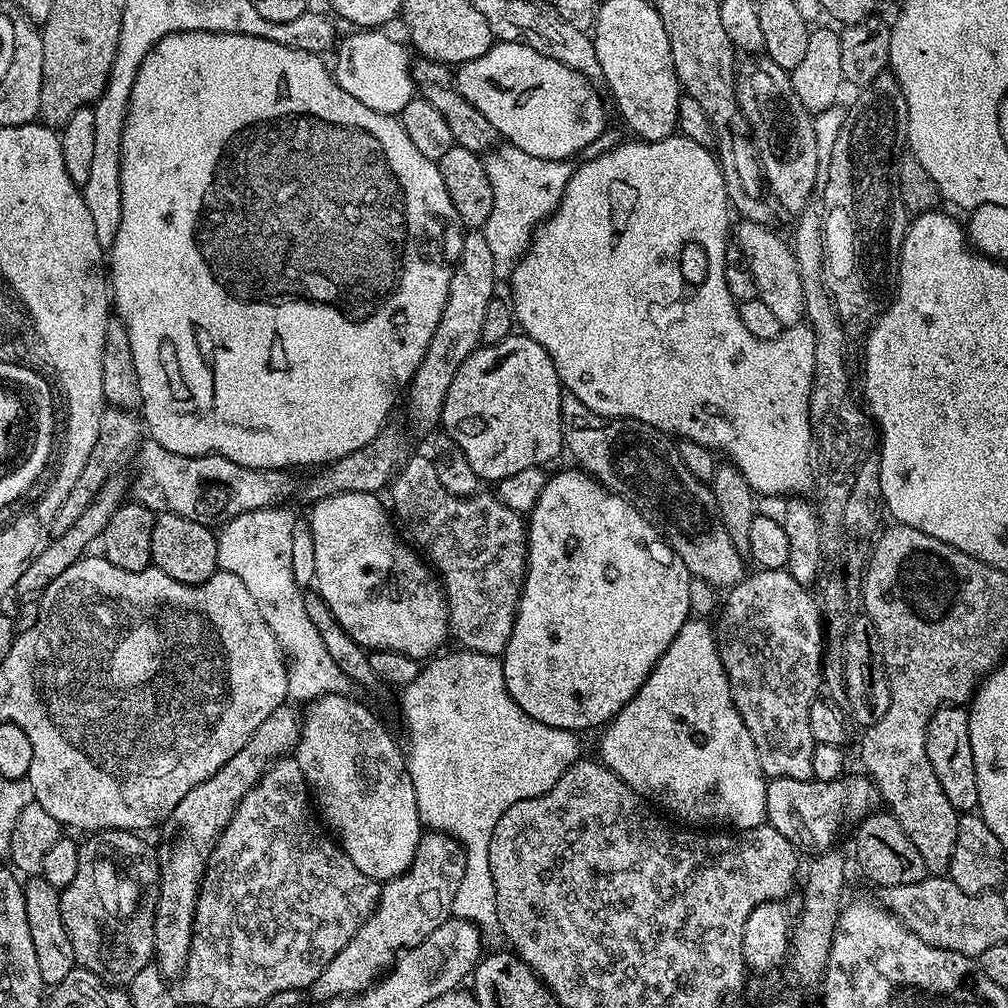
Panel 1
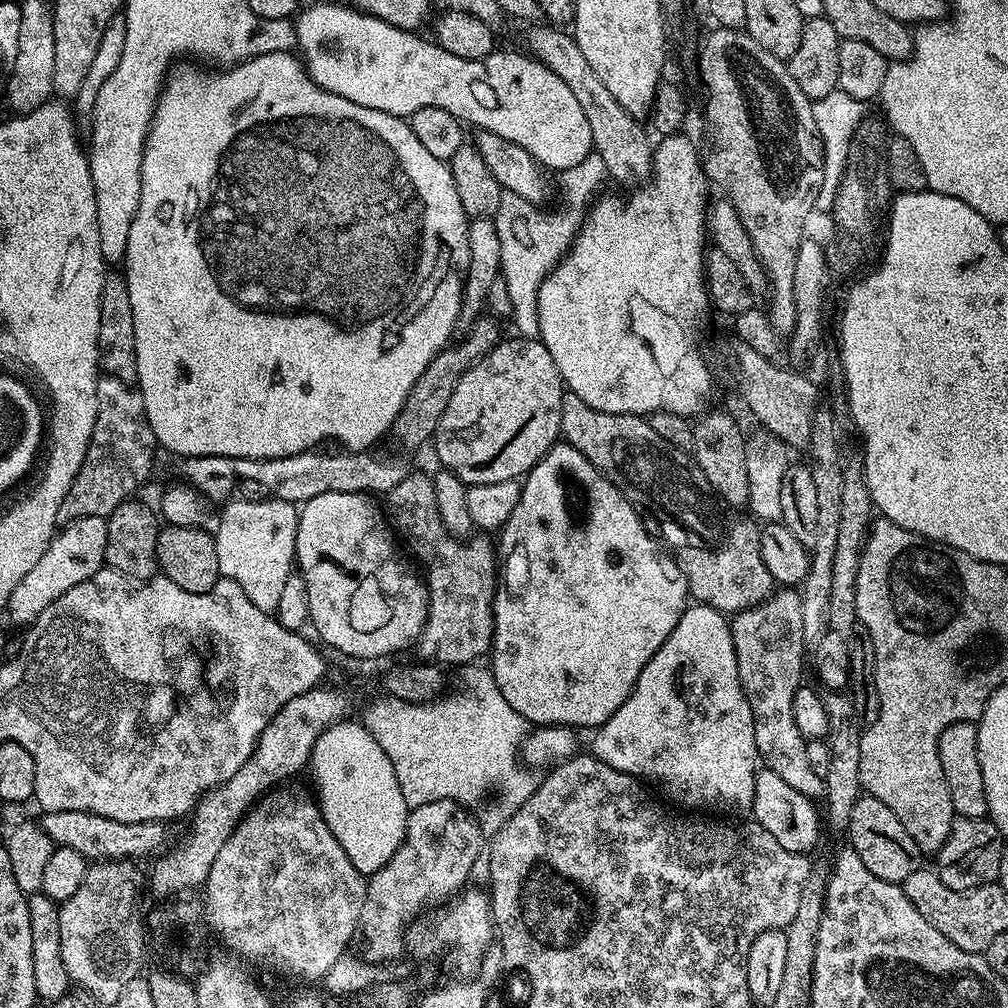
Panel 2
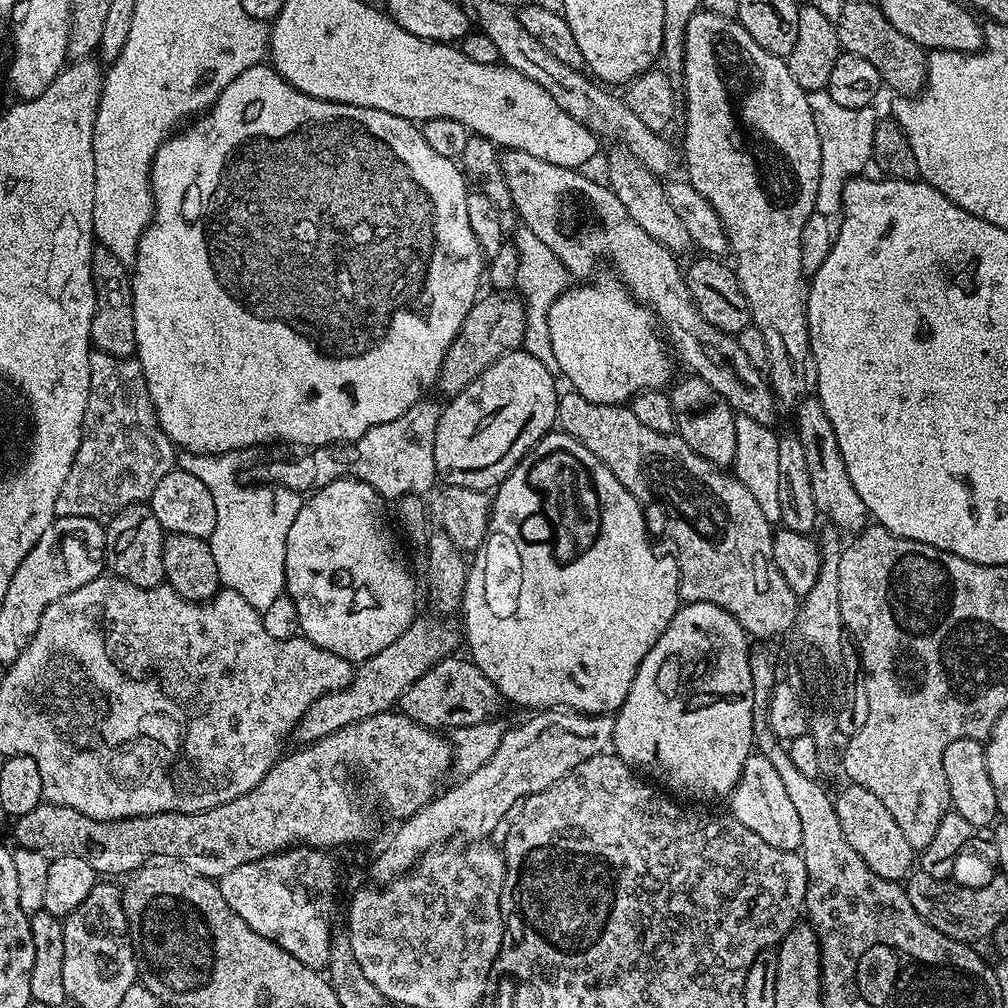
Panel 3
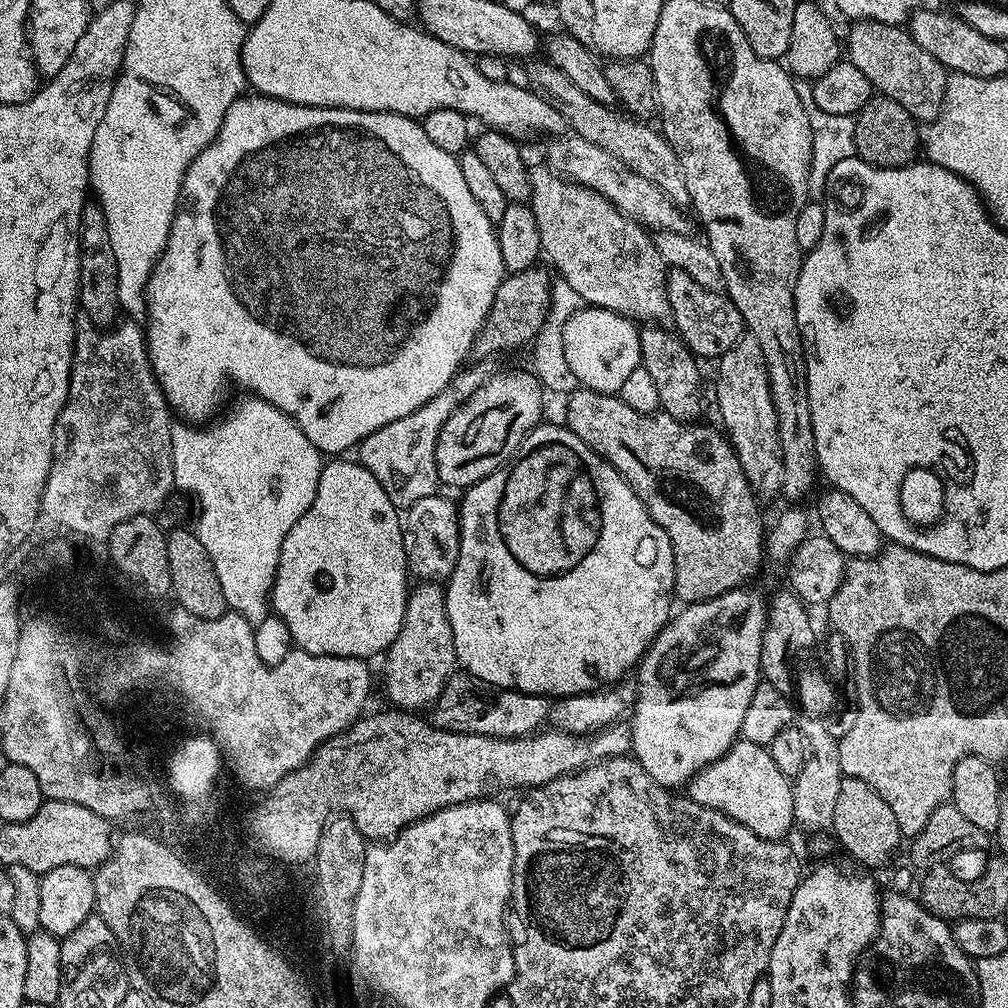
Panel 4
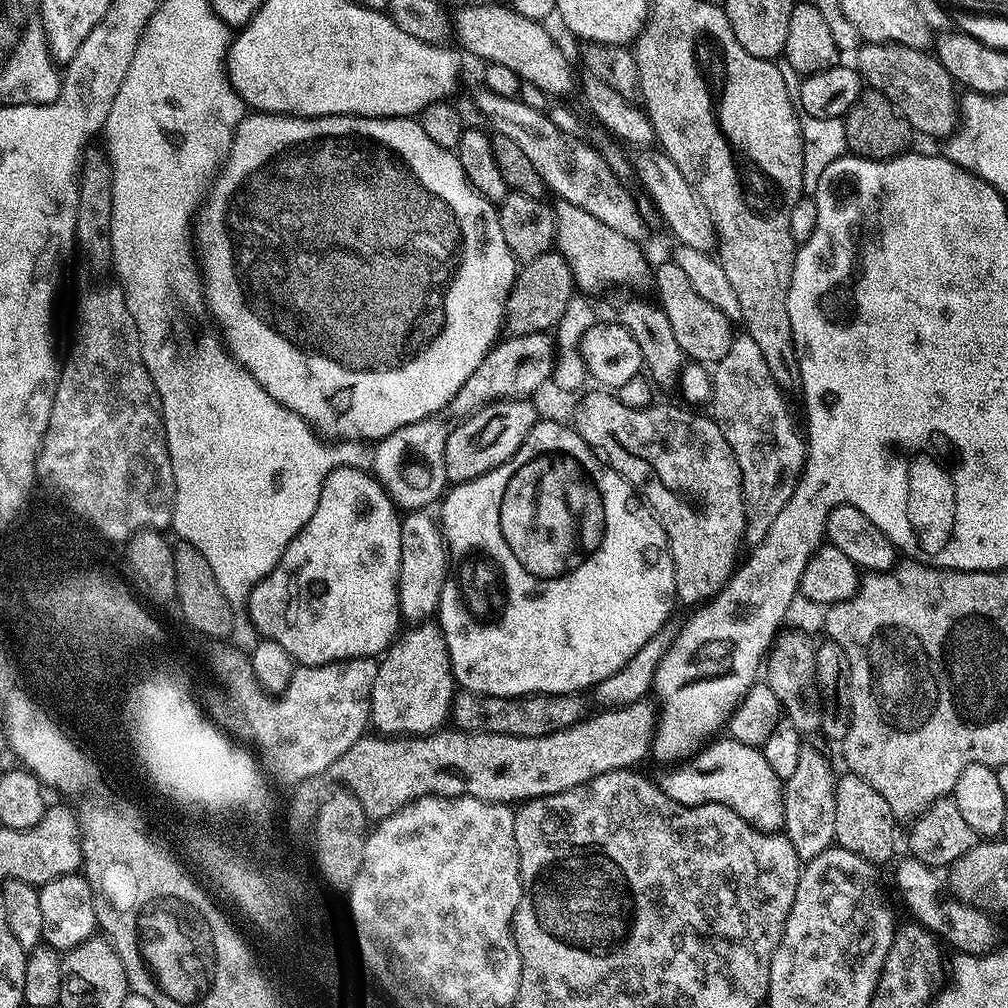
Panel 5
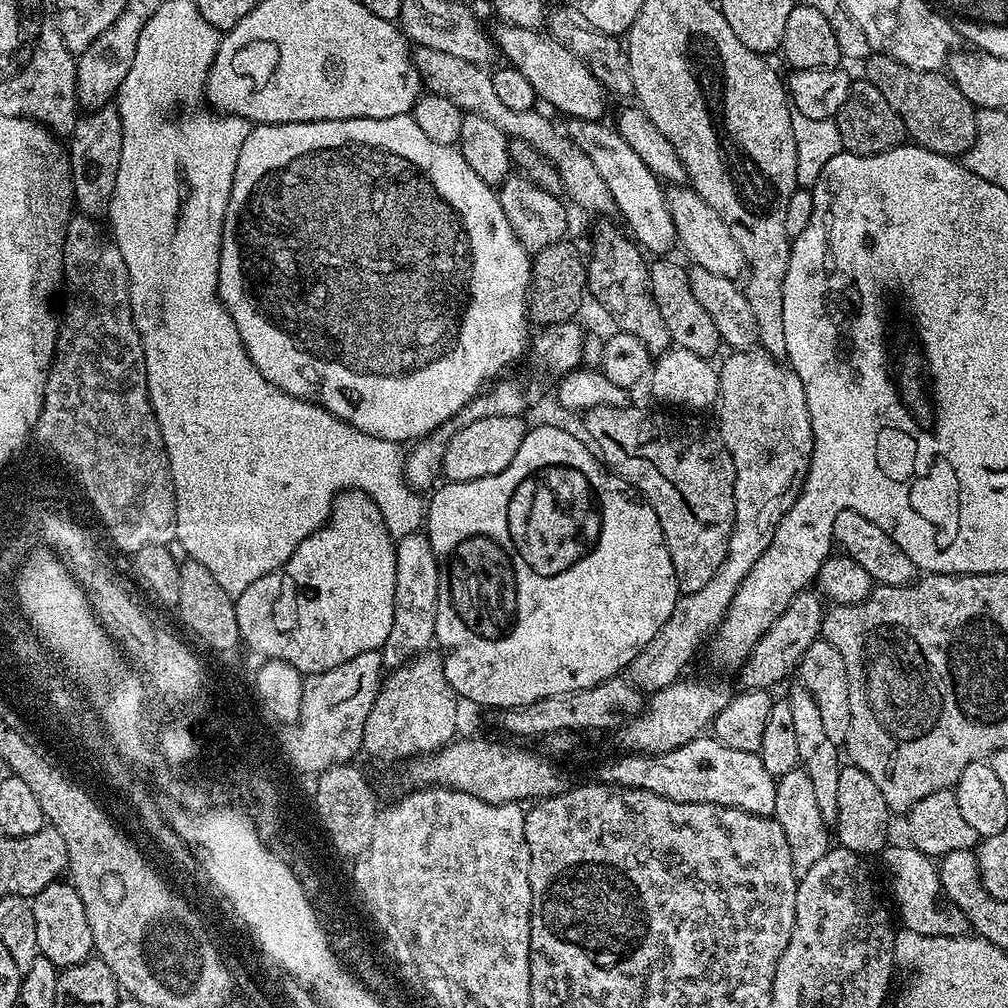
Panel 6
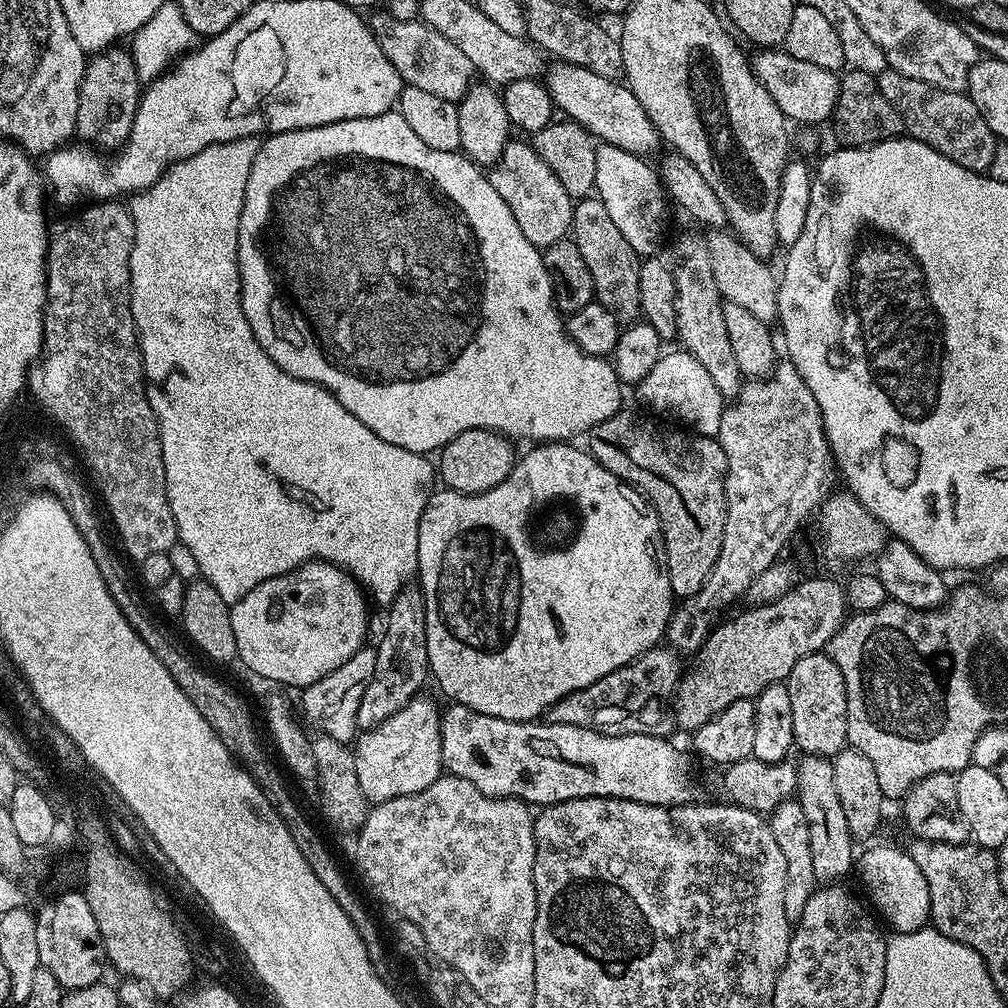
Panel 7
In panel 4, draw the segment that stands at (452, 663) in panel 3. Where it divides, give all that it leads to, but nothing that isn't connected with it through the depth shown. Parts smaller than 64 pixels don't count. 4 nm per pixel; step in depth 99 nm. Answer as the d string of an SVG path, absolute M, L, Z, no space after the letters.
M456 670L445 682L445 688L438 695L436 703L431 706L430 722L435 728L451 732L516 740L520 736L539 733L553 715L552 704L553 701L547 696L520 692L517 688L494 688L466 671Z

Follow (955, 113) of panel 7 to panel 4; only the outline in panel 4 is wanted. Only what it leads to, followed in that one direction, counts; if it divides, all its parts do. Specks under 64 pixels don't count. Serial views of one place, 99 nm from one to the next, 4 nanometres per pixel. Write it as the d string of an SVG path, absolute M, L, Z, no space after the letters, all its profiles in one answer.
M857 20L848 29L846 56L872 84L881 96L894 98L917 122L931 122L944 110L944 95L949 73L934 58L926 54L911 32L895 24L879 24L873 20Z

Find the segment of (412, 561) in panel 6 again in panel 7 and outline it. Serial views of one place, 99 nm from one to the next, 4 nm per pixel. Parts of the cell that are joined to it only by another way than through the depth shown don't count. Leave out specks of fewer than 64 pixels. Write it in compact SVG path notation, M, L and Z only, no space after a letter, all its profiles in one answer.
M406 586L396 595L394 602L387 605L388 621L384 624L384 637L376 648L374 678L358 702L356 727L360 730L378 727L384 719L390 718L395 711L402 710L421 693L424 683L429 683L430 669L426 650L426 610L424 593L419 587Z

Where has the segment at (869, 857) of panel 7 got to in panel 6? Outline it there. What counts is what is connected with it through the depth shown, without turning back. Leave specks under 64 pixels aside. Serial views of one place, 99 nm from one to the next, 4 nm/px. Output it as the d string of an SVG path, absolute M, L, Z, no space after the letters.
M911 845L885 847L882 859L890 876L890 888L898 908L903 927L910 932L930 937L960 937L967 935L971 924L955 905L944 909L938 905L942 889L939 869L935 861Z

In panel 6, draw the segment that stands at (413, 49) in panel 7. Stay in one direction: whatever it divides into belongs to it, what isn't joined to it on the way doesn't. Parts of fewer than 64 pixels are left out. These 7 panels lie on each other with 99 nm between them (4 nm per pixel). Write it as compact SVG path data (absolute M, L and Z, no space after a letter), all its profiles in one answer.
M422 47L415 49L414 59L421 85L428 92L450 98L450 102L454 102L454 106L458 106L465 114L486 118L486 122L498 126L498 130L502 130L513 140L530 142L530 146L534 146L534 150L538 150L538 154L545 156L558 170L563 191L568 191L569 201L572 199L578 207L585 208L588 212L600 212L596 214L612 214L617 211L609 187L598 174L597 167L590 162L590 158L559 127L556 129L540 110L508 109L498 99L498 93L494 91L492 72L487 67L454 58L454 54L442 54L442 50Z

